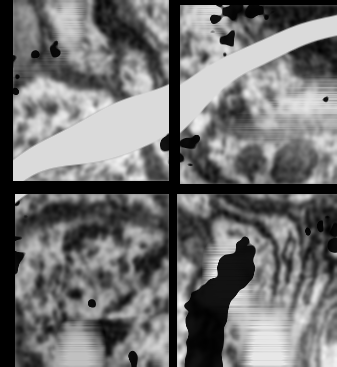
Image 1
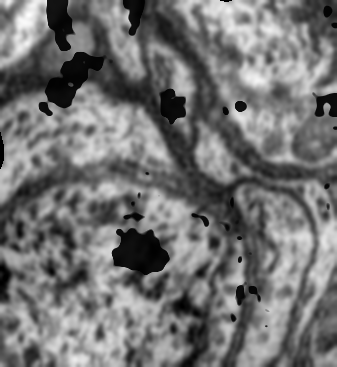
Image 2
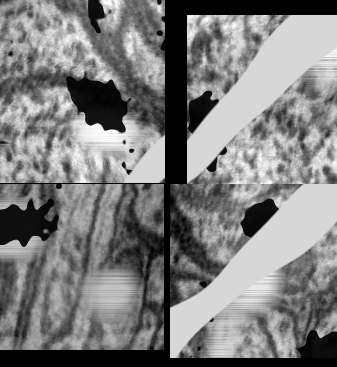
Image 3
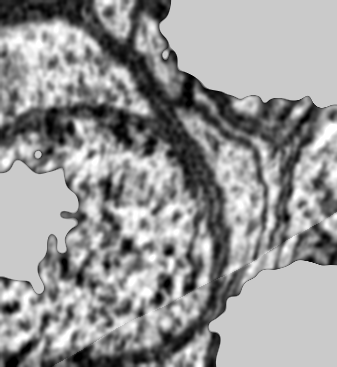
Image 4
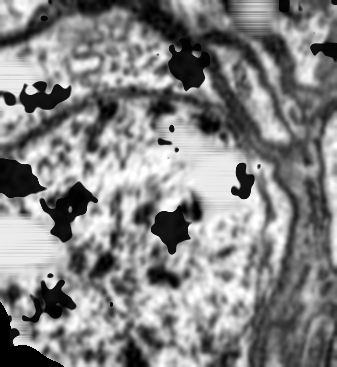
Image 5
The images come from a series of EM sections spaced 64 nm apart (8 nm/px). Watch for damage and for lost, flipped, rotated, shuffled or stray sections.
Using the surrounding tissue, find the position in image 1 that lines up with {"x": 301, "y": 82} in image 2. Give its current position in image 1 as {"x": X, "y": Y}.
{"x": 272, "y": 102}

